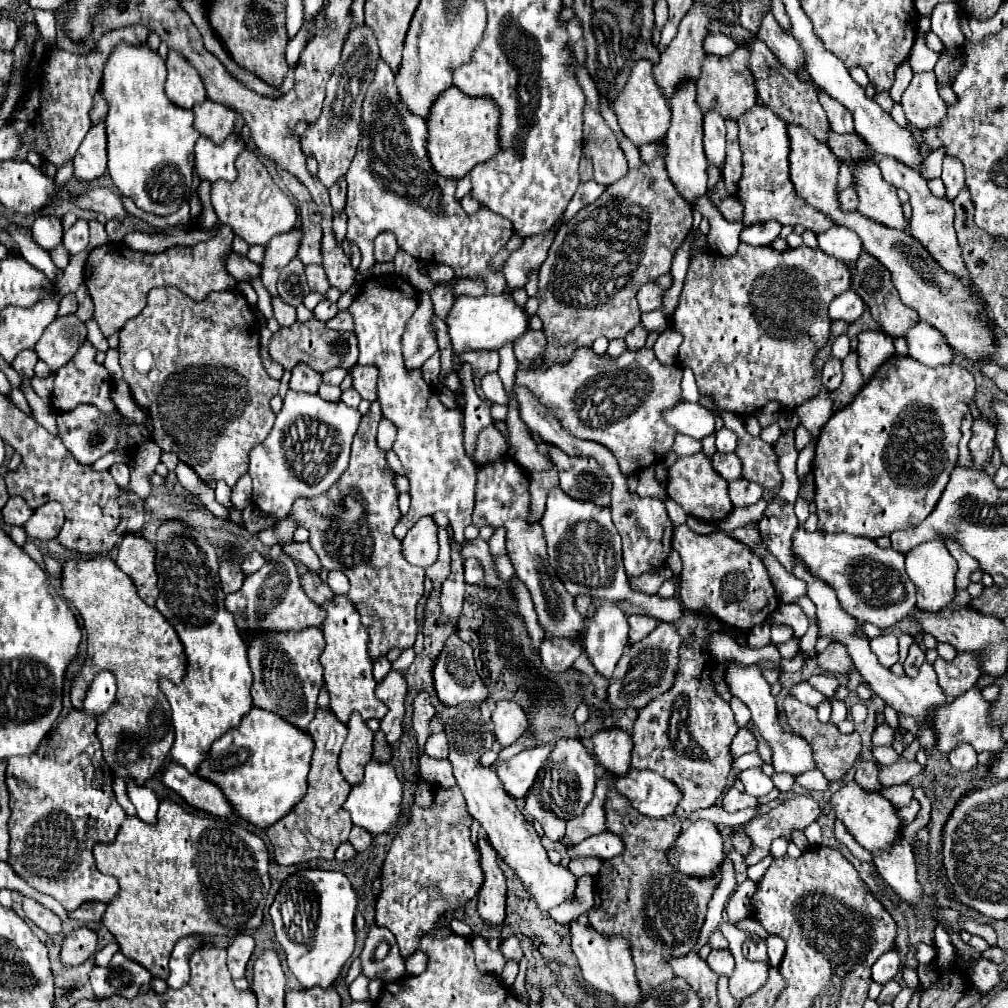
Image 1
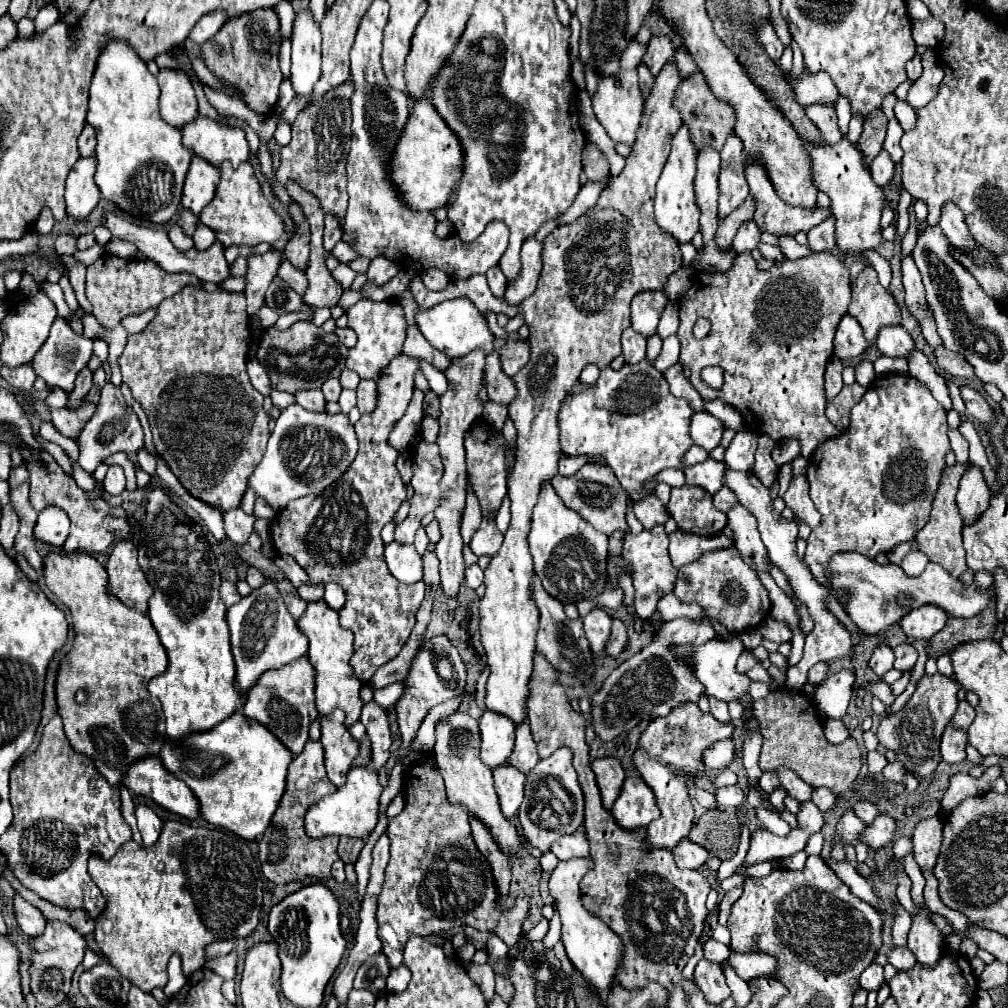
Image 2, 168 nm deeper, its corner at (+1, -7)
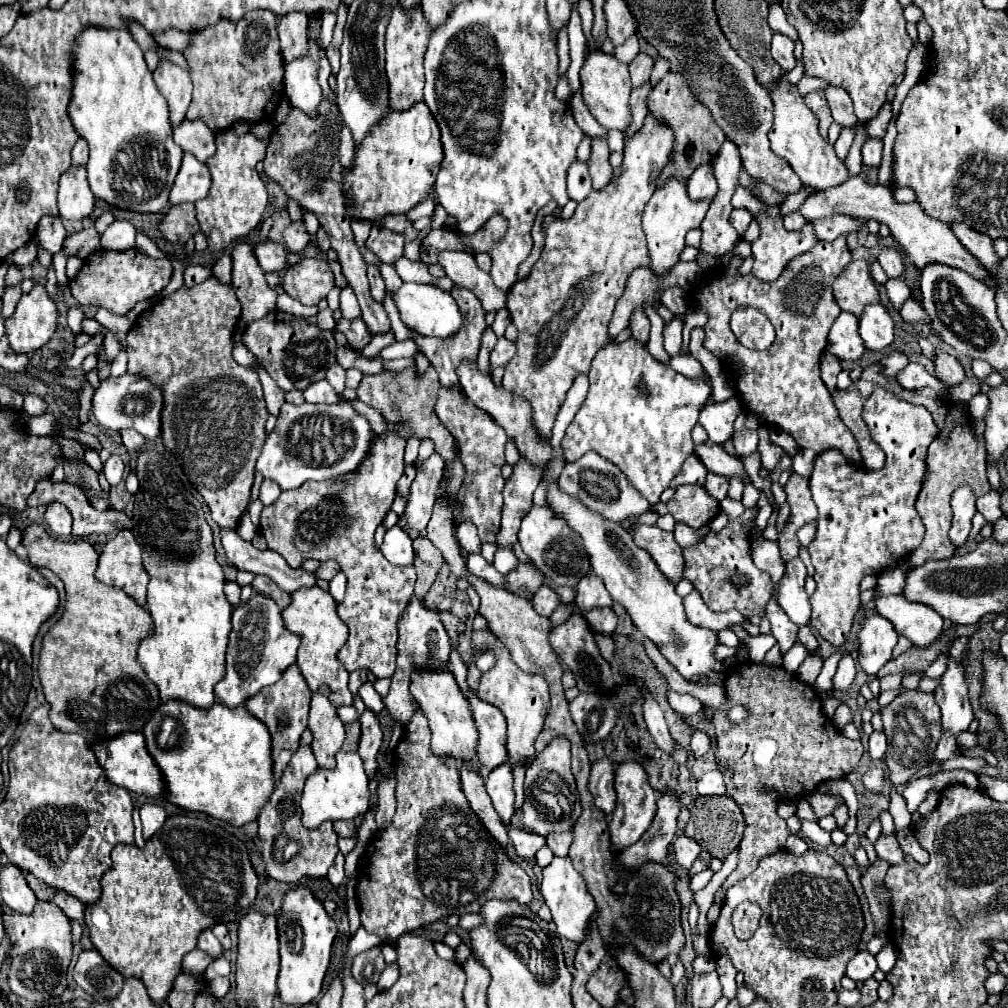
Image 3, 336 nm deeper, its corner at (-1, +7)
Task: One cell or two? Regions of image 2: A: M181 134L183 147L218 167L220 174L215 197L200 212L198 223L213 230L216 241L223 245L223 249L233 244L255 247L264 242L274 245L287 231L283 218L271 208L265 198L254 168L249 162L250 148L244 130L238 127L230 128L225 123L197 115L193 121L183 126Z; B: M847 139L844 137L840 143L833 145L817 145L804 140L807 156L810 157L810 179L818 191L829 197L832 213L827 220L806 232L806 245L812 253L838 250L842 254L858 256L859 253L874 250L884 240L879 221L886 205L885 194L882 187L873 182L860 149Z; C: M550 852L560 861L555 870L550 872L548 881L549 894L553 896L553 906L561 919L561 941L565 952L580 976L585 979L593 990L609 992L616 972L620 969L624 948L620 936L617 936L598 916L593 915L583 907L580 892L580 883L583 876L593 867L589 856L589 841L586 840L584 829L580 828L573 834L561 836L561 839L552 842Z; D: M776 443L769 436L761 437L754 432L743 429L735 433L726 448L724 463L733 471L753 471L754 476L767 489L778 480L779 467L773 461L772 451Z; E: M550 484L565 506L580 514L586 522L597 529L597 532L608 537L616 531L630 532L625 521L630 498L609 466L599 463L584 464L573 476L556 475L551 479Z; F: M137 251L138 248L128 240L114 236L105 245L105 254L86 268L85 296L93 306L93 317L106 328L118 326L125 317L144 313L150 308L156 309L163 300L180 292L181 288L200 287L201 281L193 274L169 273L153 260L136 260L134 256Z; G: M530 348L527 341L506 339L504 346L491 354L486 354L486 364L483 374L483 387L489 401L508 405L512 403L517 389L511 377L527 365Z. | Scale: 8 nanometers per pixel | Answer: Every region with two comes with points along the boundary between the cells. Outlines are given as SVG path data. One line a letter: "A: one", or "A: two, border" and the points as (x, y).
A: two, border (248, 161), (242, 161), (236, 167), (233, 167), (226, 160), (217, 166)
B: two, border (832, 214), (834, 220), (833, 234), (837, 249)
C: two, border (587, 857), (573, 857), (560, 861)
D: two, border (759, 436), (755, 453), (752, 470)
E: one
F: two, border (105, 253), (122, 258), (134, 258)
G: two, border (498, 352), (500, 367), (510, 377)

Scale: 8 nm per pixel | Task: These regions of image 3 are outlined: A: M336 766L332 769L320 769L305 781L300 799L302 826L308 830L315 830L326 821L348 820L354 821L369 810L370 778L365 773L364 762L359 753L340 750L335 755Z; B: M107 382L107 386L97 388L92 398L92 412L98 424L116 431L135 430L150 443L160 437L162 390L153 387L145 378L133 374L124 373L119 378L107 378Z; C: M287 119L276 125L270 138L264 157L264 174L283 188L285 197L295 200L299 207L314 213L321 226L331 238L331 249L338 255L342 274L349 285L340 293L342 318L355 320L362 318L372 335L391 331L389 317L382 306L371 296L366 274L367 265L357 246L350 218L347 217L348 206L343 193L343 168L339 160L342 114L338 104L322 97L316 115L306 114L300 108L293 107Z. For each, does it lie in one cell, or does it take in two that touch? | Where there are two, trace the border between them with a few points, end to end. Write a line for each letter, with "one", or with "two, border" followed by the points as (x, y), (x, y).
A: one
B: one
C: two, border (347, 285), (354, 292), (362, 317)

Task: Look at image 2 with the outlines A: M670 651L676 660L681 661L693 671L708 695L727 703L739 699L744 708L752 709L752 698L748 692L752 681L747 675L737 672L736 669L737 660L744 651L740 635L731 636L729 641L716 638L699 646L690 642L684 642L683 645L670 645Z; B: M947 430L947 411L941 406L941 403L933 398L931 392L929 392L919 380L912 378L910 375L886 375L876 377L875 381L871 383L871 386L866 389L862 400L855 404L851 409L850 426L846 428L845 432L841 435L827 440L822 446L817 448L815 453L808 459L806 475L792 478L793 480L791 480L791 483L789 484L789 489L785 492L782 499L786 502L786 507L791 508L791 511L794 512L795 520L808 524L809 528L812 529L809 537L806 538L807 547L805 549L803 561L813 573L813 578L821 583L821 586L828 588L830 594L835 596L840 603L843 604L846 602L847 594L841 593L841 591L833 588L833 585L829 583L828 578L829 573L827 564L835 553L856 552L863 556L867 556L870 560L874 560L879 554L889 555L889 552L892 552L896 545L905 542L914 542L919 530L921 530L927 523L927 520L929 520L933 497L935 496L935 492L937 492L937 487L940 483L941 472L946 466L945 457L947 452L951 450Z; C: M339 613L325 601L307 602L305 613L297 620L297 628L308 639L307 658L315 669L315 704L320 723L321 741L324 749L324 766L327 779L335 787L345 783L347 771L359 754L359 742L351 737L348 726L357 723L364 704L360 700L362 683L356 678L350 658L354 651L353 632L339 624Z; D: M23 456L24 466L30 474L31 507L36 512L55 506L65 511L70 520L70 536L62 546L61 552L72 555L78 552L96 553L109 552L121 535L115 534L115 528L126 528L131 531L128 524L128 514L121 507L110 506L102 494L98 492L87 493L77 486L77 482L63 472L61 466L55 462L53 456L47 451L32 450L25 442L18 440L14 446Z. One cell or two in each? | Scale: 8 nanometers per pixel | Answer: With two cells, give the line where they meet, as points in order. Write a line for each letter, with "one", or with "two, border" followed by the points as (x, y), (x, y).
A: one
B: two, border (806, 475), (805, 478), (809, 484), (808, 495), (820, 516), (819, 522), (812, 529)
C: two, border (320, 715), (328, 714), (333, 709), (338, 708), (344, 714), (343, 722), (347, 727)
D: one

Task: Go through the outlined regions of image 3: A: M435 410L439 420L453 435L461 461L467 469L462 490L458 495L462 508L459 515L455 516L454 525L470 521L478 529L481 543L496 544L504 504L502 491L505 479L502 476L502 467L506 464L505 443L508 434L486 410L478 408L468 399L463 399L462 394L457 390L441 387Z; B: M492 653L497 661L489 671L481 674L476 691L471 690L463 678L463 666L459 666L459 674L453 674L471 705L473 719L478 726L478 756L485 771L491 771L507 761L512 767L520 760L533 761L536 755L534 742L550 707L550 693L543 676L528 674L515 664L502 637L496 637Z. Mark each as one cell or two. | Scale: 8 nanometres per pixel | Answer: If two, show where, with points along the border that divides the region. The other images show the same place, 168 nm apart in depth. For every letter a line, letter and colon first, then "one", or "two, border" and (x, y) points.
A: one
B: two, border (476, 691), (482, 699), (494, 705), (506, 721), (505, 746), (509, 760)

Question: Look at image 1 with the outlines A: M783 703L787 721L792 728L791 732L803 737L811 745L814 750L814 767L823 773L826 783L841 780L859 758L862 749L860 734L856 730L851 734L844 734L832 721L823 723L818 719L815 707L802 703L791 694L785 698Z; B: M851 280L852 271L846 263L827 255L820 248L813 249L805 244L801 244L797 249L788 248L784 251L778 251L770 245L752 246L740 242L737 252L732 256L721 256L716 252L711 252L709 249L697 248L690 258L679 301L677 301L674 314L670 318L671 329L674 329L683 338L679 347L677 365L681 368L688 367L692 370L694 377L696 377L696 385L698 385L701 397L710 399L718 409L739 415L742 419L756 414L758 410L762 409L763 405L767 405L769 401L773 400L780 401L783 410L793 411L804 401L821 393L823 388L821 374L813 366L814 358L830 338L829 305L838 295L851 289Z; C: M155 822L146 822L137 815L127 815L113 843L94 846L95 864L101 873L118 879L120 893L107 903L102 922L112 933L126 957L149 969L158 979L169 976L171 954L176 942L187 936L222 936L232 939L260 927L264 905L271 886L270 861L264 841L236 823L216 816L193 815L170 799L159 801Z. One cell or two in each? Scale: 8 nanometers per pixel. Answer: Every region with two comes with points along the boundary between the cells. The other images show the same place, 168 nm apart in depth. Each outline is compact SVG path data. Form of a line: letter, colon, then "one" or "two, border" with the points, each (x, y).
A: one
B: one
C: one

